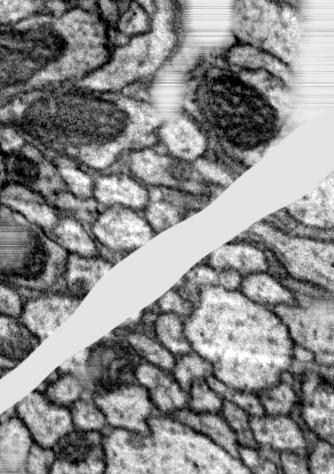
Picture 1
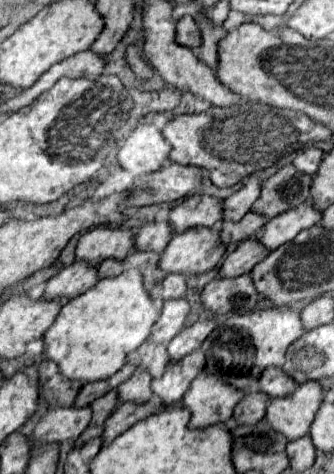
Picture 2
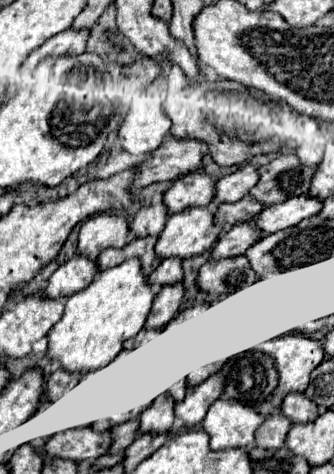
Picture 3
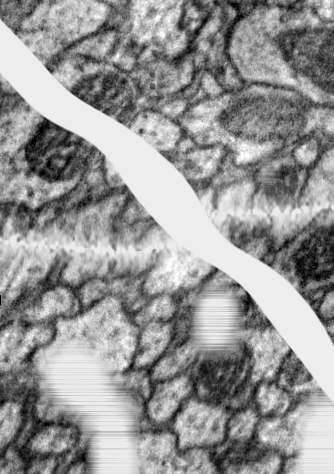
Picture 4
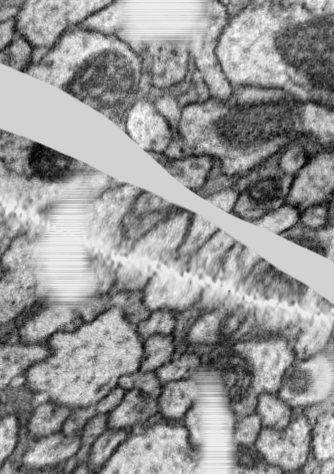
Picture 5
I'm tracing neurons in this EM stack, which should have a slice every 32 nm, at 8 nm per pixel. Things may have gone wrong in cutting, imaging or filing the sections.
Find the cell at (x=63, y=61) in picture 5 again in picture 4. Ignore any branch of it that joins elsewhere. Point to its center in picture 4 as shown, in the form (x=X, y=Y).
(x=28, y=156)

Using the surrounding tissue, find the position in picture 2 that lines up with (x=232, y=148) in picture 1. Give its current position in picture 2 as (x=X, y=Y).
(x=89, y=163)

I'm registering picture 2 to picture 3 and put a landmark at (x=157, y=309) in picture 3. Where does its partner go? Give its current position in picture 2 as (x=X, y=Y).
(x=157, y=326)

